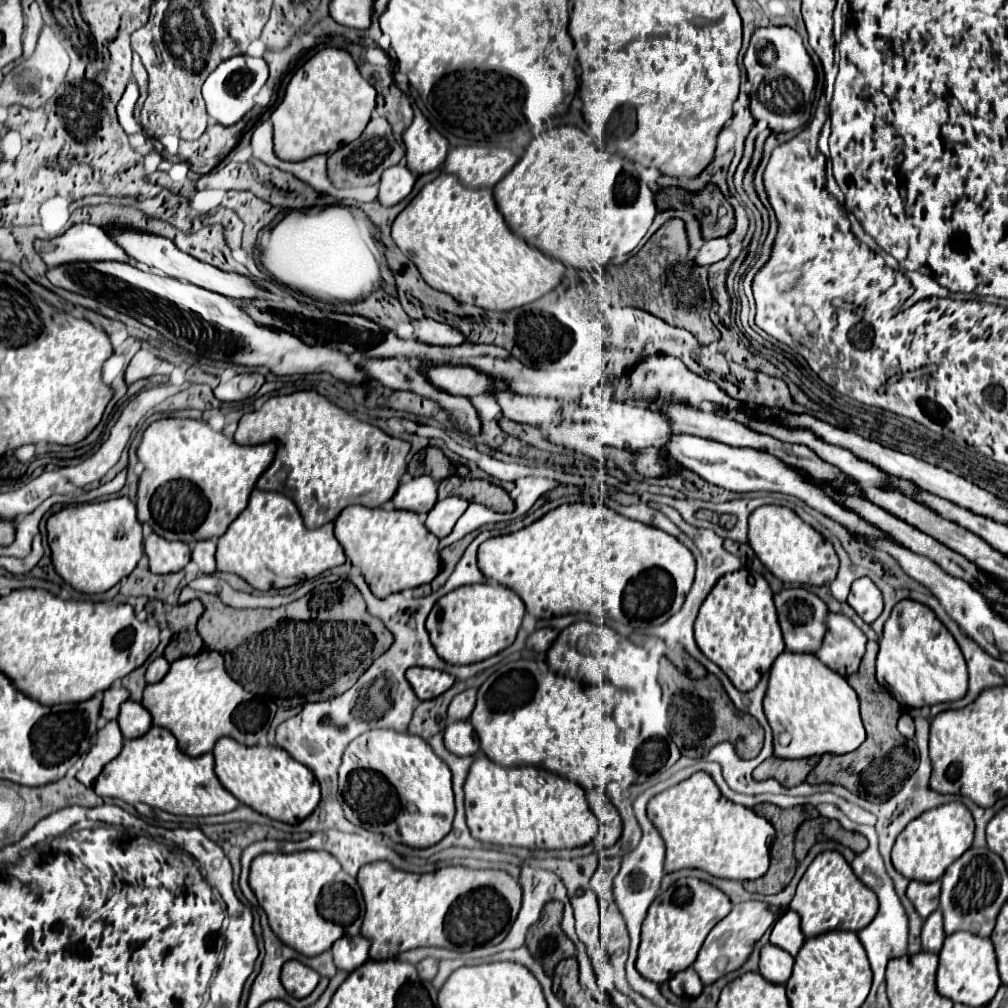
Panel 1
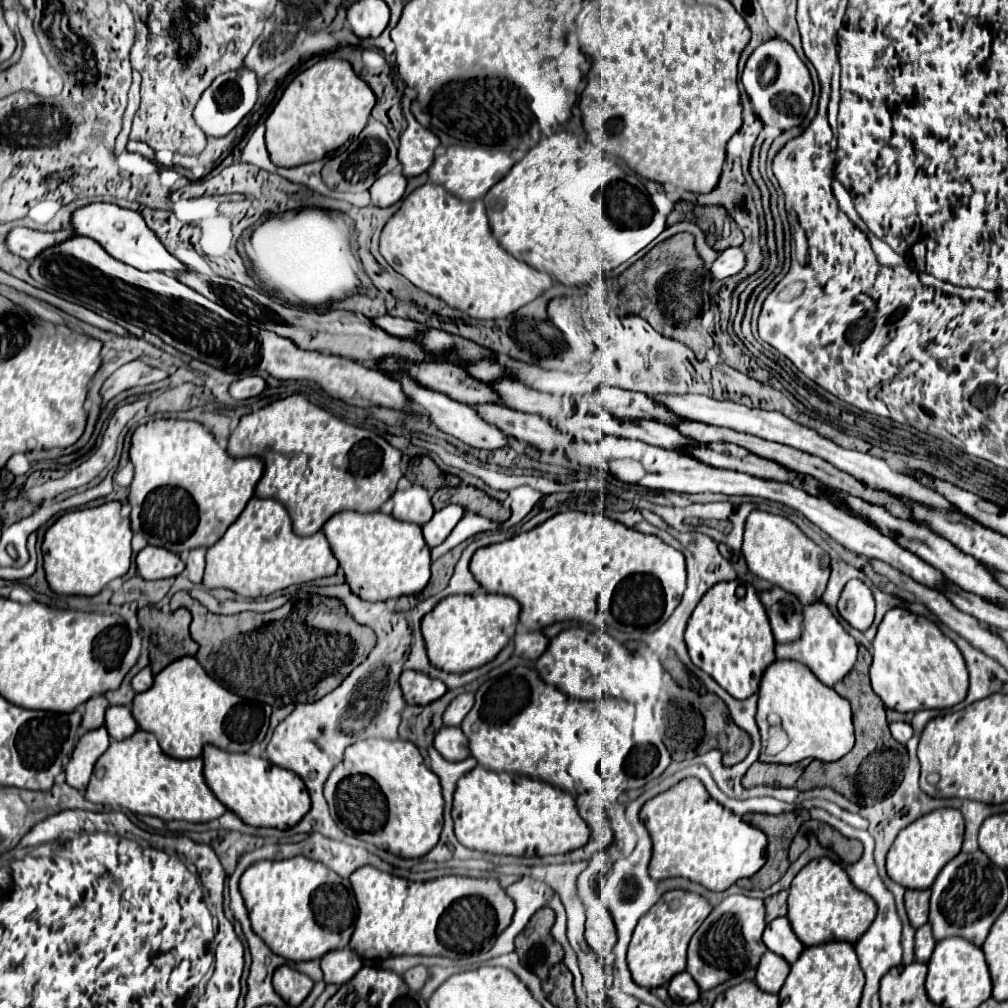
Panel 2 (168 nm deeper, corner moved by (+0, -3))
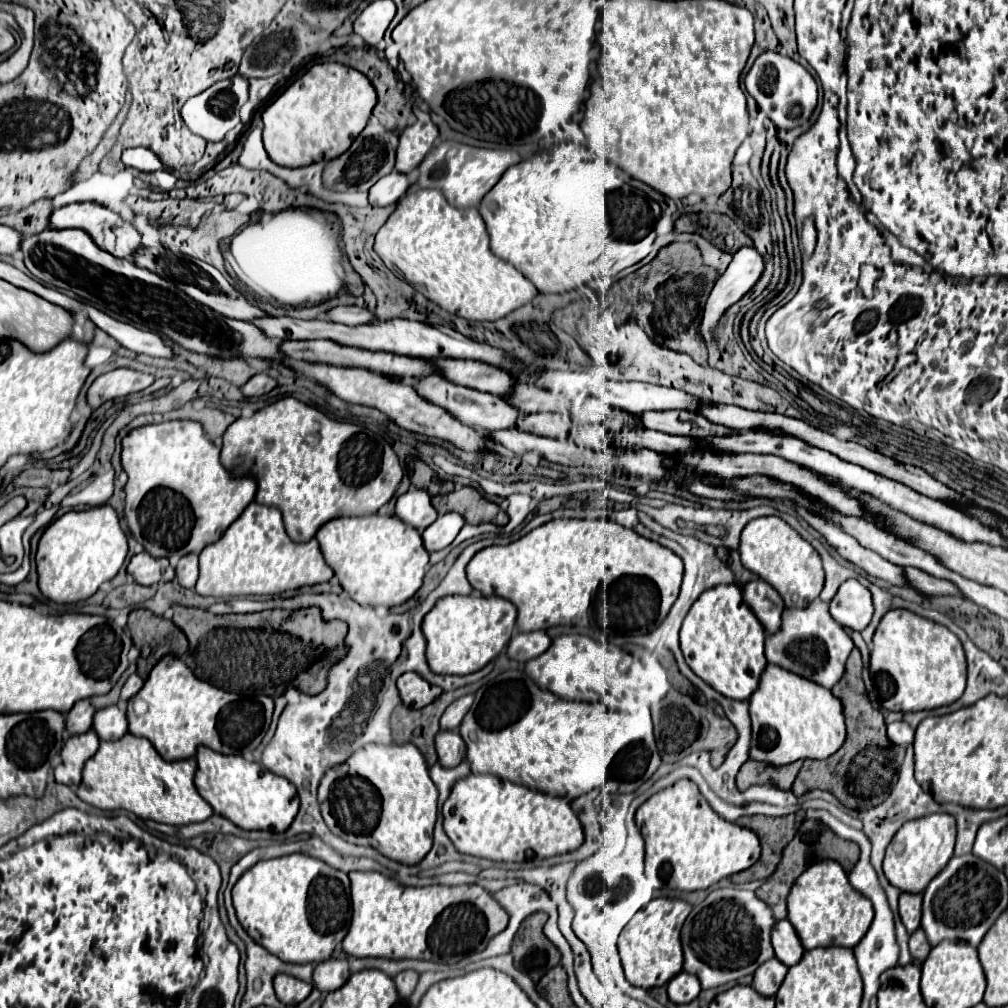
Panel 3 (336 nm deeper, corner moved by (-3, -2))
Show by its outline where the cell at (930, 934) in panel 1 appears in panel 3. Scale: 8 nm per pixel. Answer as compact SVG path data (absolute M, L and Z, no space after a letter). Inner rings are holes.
M918 928L918 930L910 936L910 954L912 954L912 958L914 958L916 962L924 962L924 960L928 958L930 948L932 948L932 946L930 946L924 930Z

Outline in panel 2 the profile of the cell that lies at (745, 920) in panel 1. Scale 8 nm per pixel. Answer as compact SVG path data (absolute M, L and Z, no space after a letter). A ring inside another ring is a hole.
M729 895L713 907L709 917L699 925L687 947L687 973L695 977L701 991L709 991L745 969L757 967L767 947L761 941L765 929L765 905L761 899L747 895Z

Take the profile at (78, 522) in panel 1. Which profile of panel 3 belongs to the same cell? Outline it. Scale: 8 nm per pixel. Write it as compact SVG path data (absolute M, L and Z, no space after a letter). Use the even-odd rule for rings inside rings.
M110 504L68 512L52 522L40 538L36 552L38 586L46 598L58 604L86 600L100 588L102 582L112 580L120 572L126 554L126 534L120 528L118 514Z

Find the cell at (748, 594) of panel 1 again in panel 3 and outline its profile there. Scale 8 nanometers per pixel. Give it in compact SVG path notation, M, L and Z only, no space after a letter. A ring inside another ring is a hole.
M722 584L702 592L692 604L680 630L680 648L694 674L732 700L748 700L758 688L760 674L768 664L764 640L766 630L744 602L738 584Z

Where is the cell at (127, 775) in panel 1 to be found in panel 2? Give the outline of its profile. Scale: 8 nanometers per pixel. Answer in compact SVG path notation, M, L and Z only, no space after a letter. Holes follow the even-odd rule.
M137 731L123 741L111 741L107 753L95 763L95 773L85 789L85 799L101 805L119 805L131 813L151 815L163 821L183 819L189 823L207 823L227 811L203 781L201 757L171 759L147 731Z

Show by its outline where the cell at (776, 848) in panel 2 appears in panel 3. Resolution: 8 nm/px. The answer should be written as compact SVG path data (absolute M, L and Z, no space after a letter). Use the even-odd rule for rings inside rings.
M794 814L780 816L780 818L742 816L736 822L758 834L760 844L762 844L762 856L760 856L758 864L754 864L746 872L734 874L730 880L734 884L744 884L744 882L752 882L752 880L766 880L776 870L786 844L796 836L796 830L798 830L796 816Z

